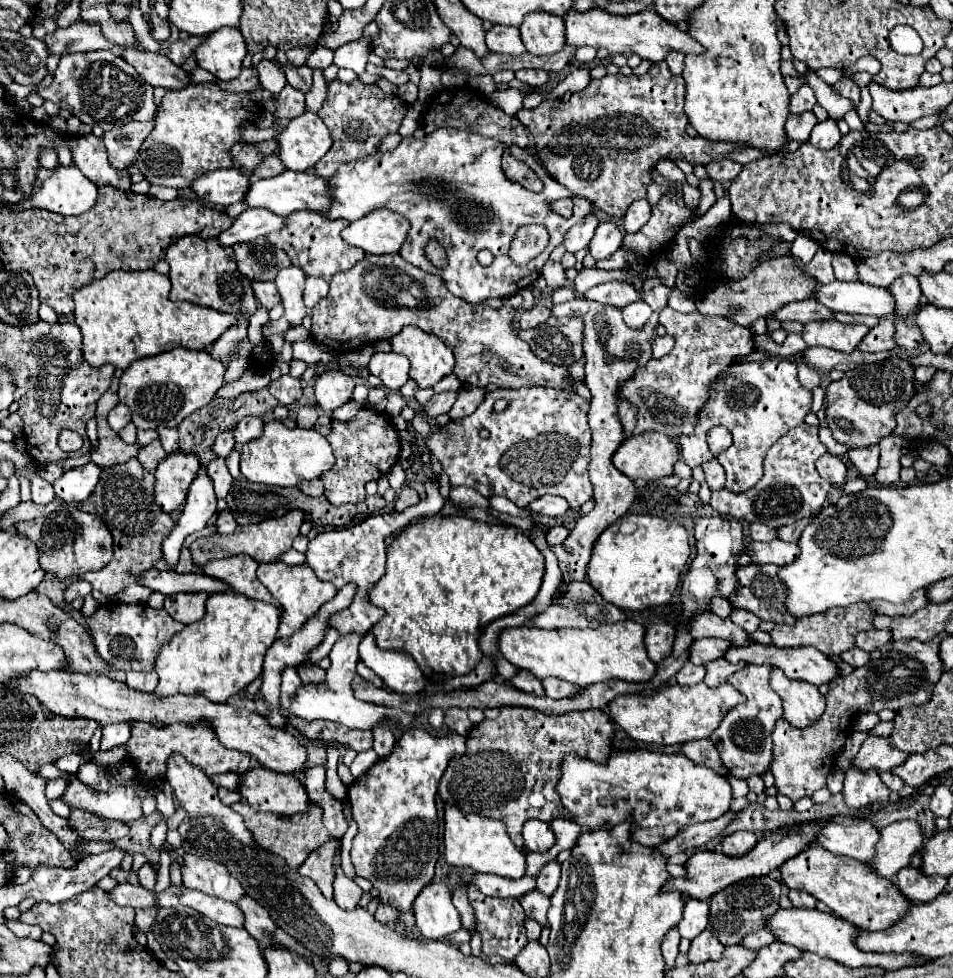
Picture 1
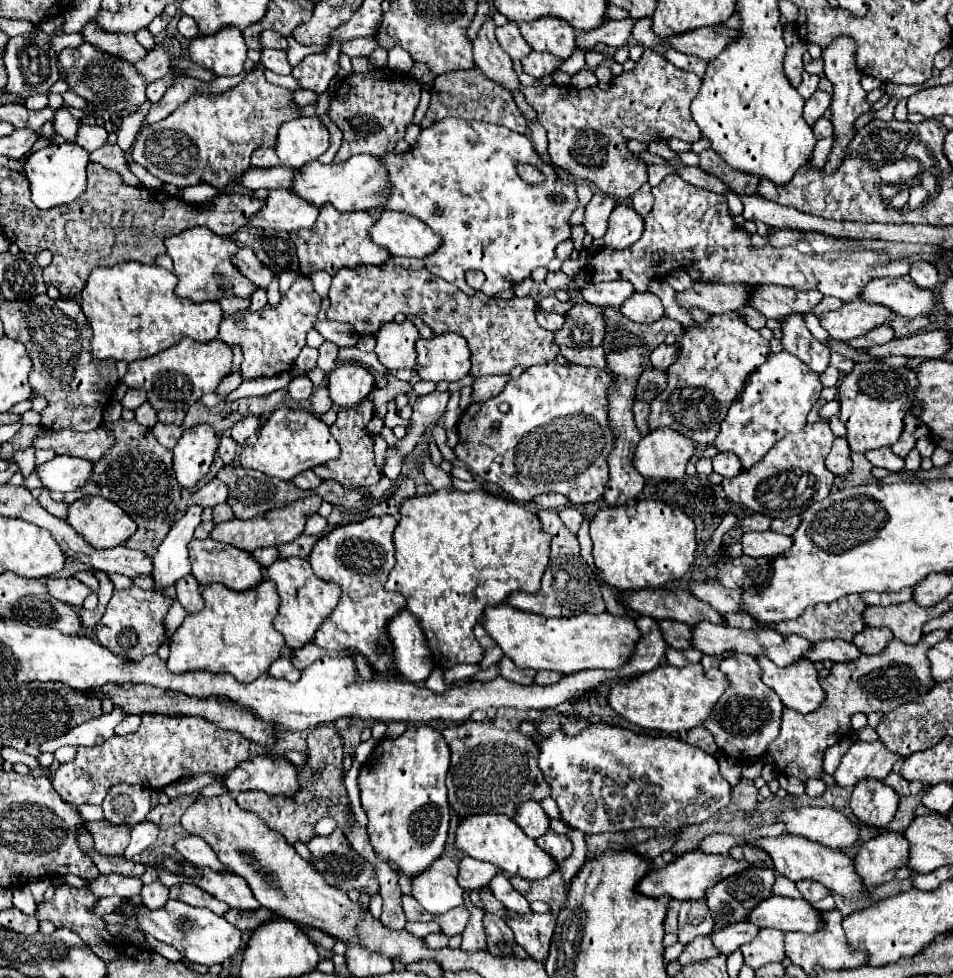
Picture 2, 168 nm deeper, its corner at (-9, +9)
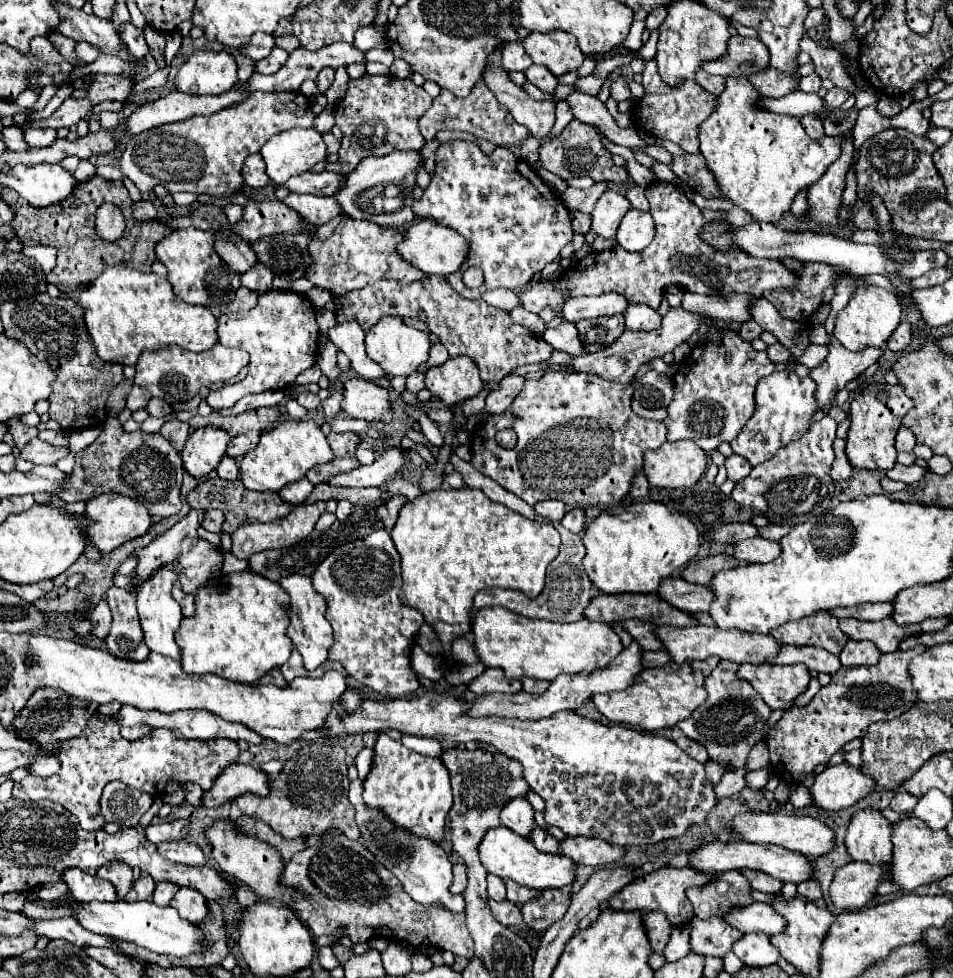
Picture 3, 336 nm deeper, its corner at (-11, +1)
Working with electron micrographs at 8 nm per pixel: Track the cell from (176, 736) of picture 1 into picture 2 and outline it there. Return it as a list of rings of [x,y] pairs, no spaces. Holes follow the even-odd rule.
[[[144,714],[136,733],[130,733],[126,737],[114,735],[106,743],[96,747],[78,747],[76,759],[58,767],[52,785],[54,789],[58,789],[58,795],[70,805],[100,805],[112,785],[140,784],[150,789],[162,789],[176,779],[198,773],[230,773],[242,761],[248,761],[248,757],[248,739],[236,733],[220,731],[214,723],[208,723],[200,717]],[[130,741],[134,741],[134,755]]]

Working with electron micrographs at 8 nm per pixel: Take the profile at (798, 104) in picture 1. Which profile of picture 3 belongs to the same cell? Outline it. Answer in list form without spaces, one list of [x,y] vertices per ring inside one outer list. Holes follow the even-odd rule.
[[[816,73],[800,79],[800,91],[804,91],[804,93],[816,93],[820,89],[820,85],[822,85],[822,79]]]

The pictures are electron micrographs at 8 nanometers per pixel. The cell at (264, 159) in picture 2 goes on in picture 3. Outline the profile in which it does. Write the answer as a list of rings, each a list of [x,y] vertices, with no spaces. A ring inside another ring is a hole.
[[[254,153],[254,155],[250,155],[250,157],[244,161],[242,177],[244,177],[244,185],[254,187],[254,189],[268,185],[270,179],[266,177],[266,165],[264,165],[260,153]]]

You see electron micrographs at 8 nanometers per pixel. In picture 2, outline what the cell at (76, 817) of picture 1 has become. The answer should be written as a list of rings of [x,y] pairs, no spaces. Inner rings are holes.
[[[106,819],[86,821],[86,829],[92,833],[92,837],[96,841],[96,849],[104,855],[122,855],[130,841],[128,827],[110,825],[110,821],[106,821]]]

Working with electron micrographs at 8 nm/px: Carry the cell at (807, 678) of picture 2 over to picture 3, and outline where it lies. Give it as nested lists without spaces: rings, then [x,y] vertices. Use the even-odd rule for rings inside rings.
[[[742,663],[736,677],[748,681],[772,709],[790,709],[792,699],[806,691],[810,673],[804,665],[752,665]]]

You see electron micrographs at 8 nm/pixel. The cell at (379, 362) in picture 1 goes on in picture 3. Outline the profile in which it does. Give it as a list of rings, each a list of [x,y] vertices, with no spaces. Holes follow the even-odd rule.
[[[382,317],[372,329],[366,329],[366,355],[376,361],[390,377],[396,375],[412,375],[420,369],[422,363],[428,359],[430,349],[430,337],[424,331],[418,331],[414,327],[408,327],[402,317]]]

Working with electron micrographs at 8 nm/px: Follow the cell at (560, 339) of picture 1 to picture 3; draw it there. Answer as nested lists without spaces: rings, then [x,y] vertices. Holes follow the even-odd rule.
[[[622,315],[578,321],[576,327],[578,327],[580,339],[584,341],[584,349],[588,353],[594,353],[594,351],[600,351],[600,349],[612,345],[626,329]]]

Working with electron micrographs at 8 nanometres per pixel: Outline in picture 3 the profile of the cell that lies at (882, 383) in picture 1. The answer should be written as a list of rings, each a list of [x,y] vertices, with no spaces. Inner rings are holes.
[[[876,383],[876,385],[864,387],[864,391],[850,405],[852,427],[846,439],[846,455],[850,465],[854,465],[856,469],[868,469],[868,471],[892,469],[892,465],[896,463],[894,437],[908,409],[912,409],[912,401],[910,397],[906,397],[900,385],[892,387],[886,383]]]

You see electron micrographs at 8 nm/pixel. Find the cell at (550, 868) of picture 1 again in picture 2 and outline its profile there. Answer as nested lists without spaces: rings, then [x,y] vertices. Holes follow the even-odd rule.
[[[548,831],[546,835],[542,835],[536,843],[546,853],[550,853],[554,857],[554,861],[558,861],[558,865],[562,865],[564,859],[568,859],[572,853],[572,841],[566,835],[558,835],[554,831]]]

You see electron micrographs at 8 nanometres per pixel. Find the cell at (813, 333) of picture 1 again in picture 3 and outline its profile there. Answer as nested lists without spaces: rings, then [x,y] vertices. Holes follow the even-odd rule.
[[[868,285],[868,289],[856,289],[848,305],[838,313],[832,335],[848,351],[862,351],[866,347],[882,347],[888,341],[890,333],[894,333],[894,329],[900,325],[900,321],[902,321],[902,307],[898,297],[890,293],[888,289]]]

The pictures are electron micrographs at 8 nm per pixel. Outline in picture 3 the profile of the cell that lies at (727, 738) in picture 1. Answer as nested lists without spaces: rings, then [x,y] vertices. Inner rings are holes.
[[[720,661],[710,677],[704,679],[704,689],[708,693],[704,705],[692,711],[692,717],[680,721],[680,731],[700,745],[706,747],[708,759],[722,767],[744,767],[748,751],[754,743],[762,741],[764,721],[770,717],[772,709],[762,701],[762,697],[748,685],[748,681],[740,681],[736,677],[738,663]]]

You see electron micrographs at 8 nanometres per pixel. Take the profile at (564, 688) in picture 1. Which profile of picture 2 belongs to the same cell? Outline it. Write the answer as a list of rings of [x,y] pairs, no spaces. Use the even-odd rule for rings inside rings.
[[[538,671],[536,673],[536,683],[538,685],[552,685],[552,683],[558,683],[564,675],[560,673],[550,673],[550,671]]]

